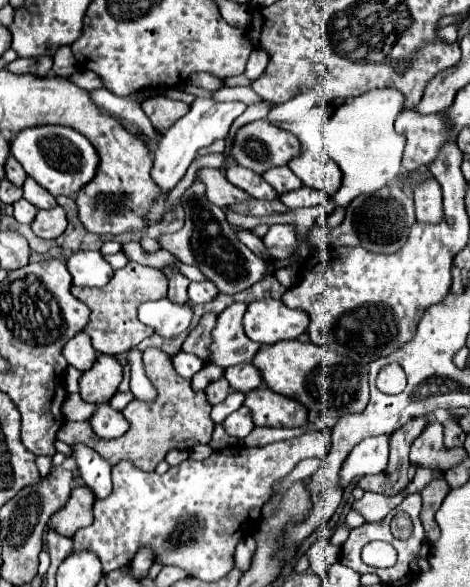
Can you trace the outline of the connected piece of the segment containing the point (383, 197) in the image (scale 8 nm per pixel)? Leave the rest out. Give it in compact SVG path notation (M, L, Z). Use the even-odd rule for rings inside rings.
M390 181L376 193L356 197L348 209L344 221L328 231L328 241L332 245L362 245L368 251L376 253L394 253L398 251L410 233L410 227L416 223L414 217L414 201L408 197L396 181Z

